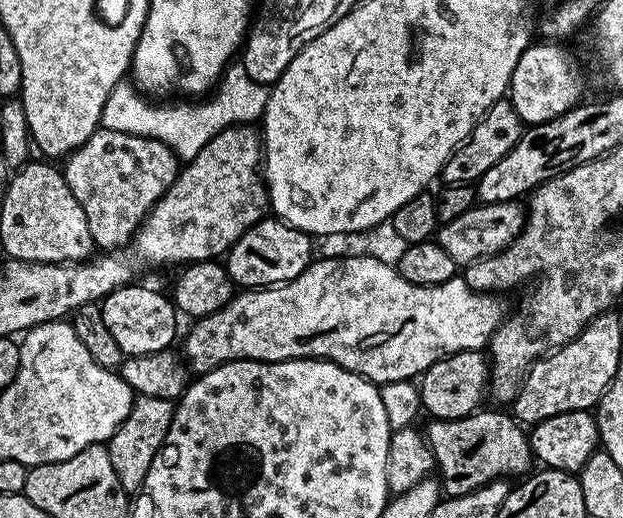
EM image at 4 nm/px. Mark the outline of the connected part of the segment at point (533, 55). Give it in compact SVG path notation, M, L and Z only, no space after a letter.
M559 41L532 42L531 46L521 53L517 61L517 69L513 69L513 77L509 88L509 98L513 109L524 121L524 124L534 125L544 123L558 115L564 115L584 98L583 79L574 75L571 70L575 63Z

